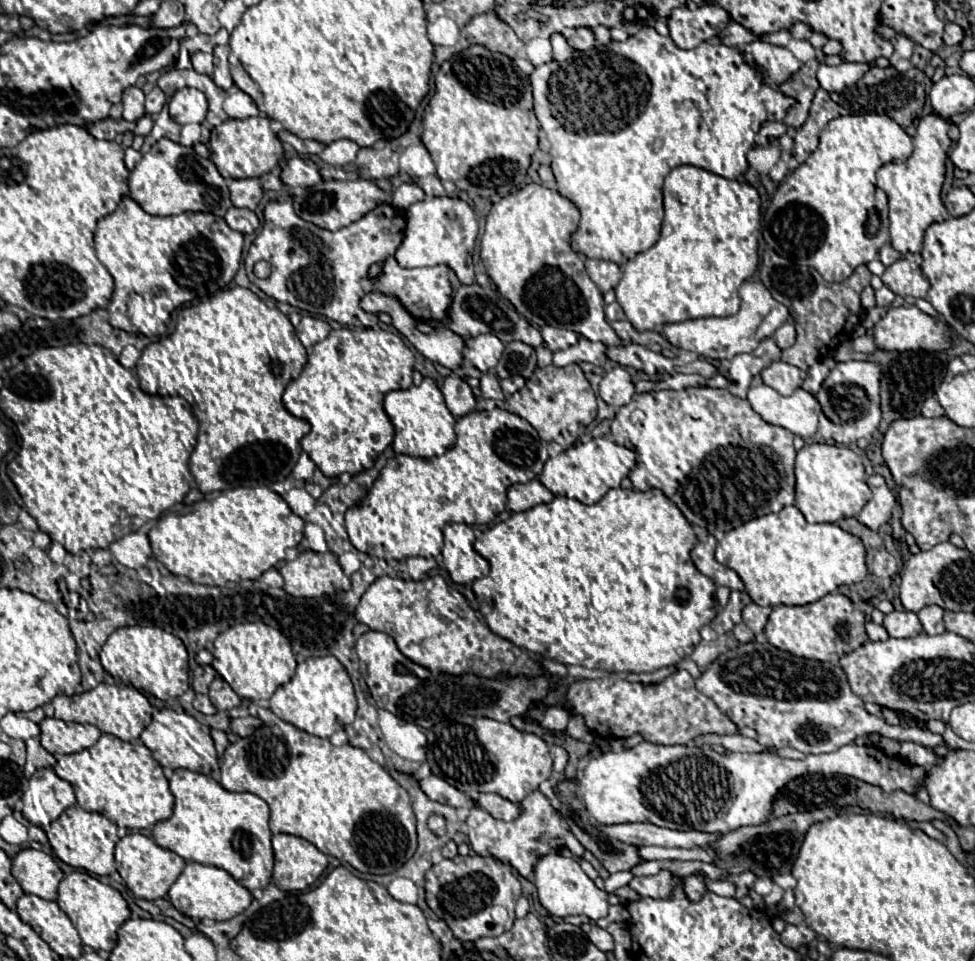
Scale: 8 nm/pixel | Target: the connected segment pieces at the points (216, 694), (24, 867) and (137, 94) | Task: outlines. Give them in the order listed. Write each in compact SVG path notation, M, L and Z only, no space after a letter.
M217 676L211 682L211 686L209 686L209 698L211 698L213 706L219 712L229 712L231 708L237 708L241 704L241 698L233 692L233 688L221 676Z
M25 848L13 858L11 874L21 884L25 894L35 894L45 900L57 898L57 886L63 878L55 860L35 848Z
M131 86L123 92L123 118L133 122L145 114L145 94L141 88Z

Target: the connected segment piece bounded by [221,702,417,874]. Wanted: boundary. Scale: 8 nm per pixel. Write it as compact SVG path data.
M254 702L248 710L251 716L263 720L263 726L251 736L239 738L227 746L221 760L221 786L231 792L251 792L263 798L271 808L273 834L285 832L301 836L315 844L323 854L345 860L355 870L369 874L391 874L415 854L417 834L409 794L381 764L373 762L365 750L351 744L333 746L327 738L311 736Z

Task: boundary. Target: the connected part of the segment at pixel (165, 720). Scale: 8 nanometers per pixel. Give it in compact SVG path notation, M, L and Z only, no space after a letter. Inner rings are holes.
M171 708L155 710L151 716L151 724L141 732L141 740L163 768L171 768L171 770L187 768L201 774L209 774L211 770L217 768L217 754L209 728L199 724L193 716L185 712L175 712Z

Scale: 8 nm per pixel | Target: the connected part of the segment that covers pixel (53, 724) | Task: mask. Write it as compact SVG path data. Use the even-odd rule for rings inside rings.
M45 718L39 726L41 744L51 754L73 754L91 748L101 736L101 730L97 726L63 722L57 718Z

